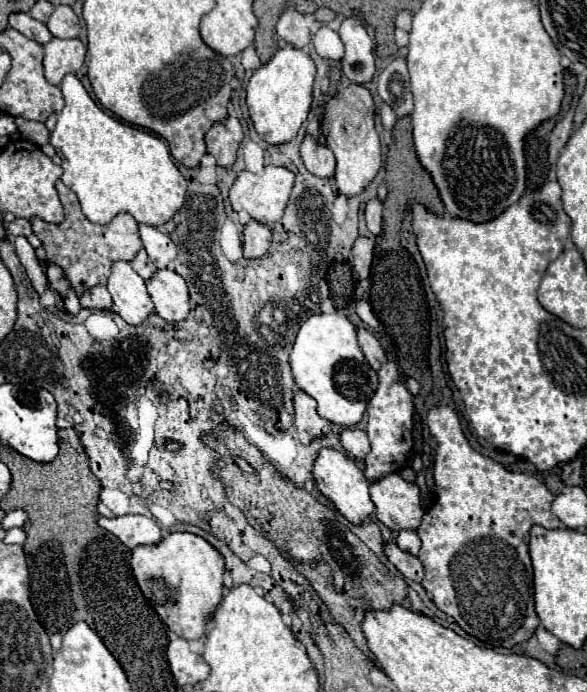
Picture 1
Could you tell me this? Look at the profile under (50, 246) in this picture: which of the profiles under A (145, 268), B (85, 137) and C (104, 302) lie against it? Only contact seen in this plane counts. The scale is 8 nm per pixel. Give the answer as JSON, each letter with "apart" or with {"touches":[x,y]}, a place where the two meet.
{"A":{"touches":[135,255]},"B":{"touches":[86,216]},"C":{"touches":[92,287]}}

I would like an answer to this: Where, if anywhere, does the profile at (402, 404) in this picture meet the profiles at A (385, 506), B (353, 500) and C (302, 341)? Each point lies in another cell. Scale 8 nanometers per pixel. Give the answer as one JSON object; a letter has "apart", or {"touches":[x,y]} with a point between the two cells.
{"A":{"touches":[384,476]},"B":{"touches":[365,475]},"C":{"touches":[372,396]}}

